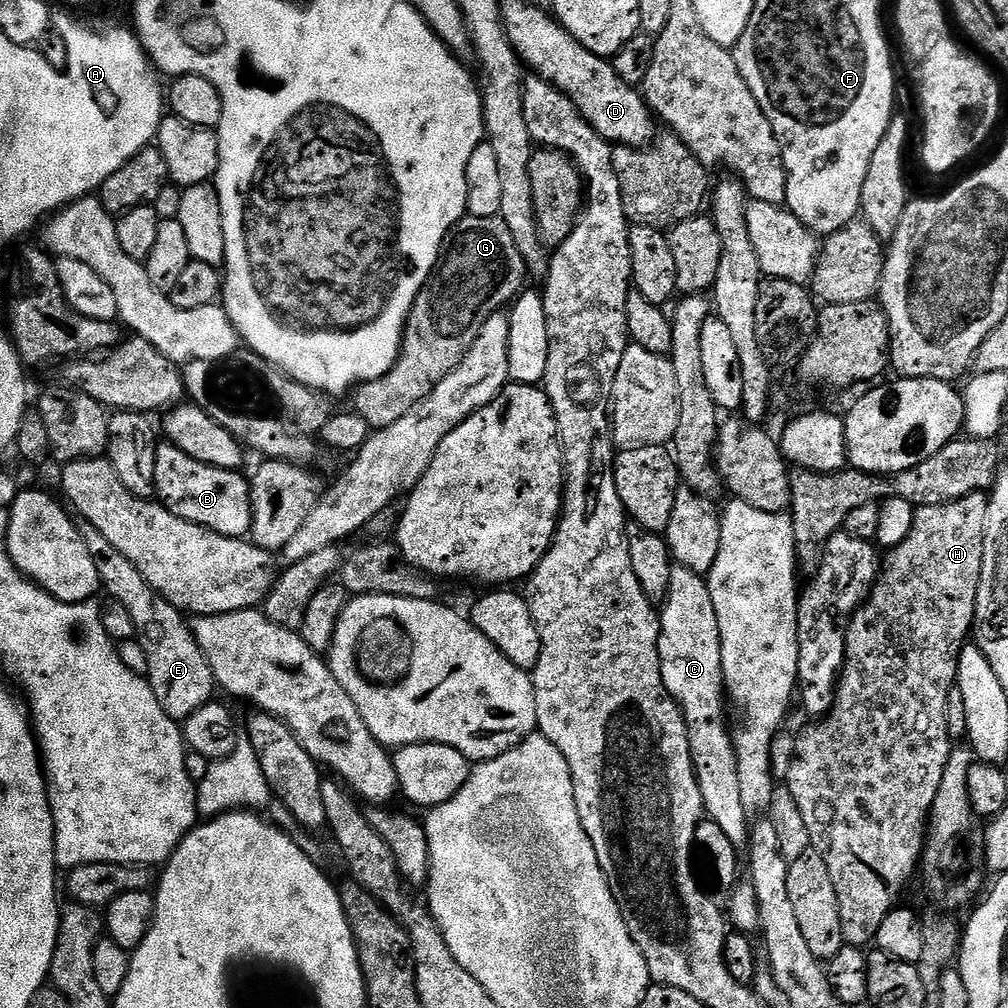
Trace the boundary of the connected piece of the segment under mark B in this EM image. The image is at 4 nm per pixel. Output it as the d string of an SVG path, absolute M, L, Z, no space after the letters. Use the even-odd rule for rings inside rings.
M156 444L154 458L154 492L159 503L172 511L178 518L223 536L243 537L252 524L249 481L240 477L239 471L206 466L190 454L178 450L173 444Z

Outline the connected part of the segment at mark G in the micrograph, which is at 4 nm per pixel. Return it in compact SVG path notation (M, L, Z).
M465 215L464 219L456 223L444 241L440 259L432 269L432 275L420 287L412 309L408 311L408 320L404 323L404 335L396 360L383 376L376 380L367 380L365 384L358 384L354 389L356 397L353 398L351 407L368 423L369 429L385 428L396 422L419 400L424 400L426 394L434 386L438 386L442 378L446 378L446 374L453 372L462 362L476 331L484 325L484 321L492 313L501 311L525 287L524 276L526 277L524 260L518 254L518 246L514 246L514 238L510 238L506 222L499 216L478 218Z

